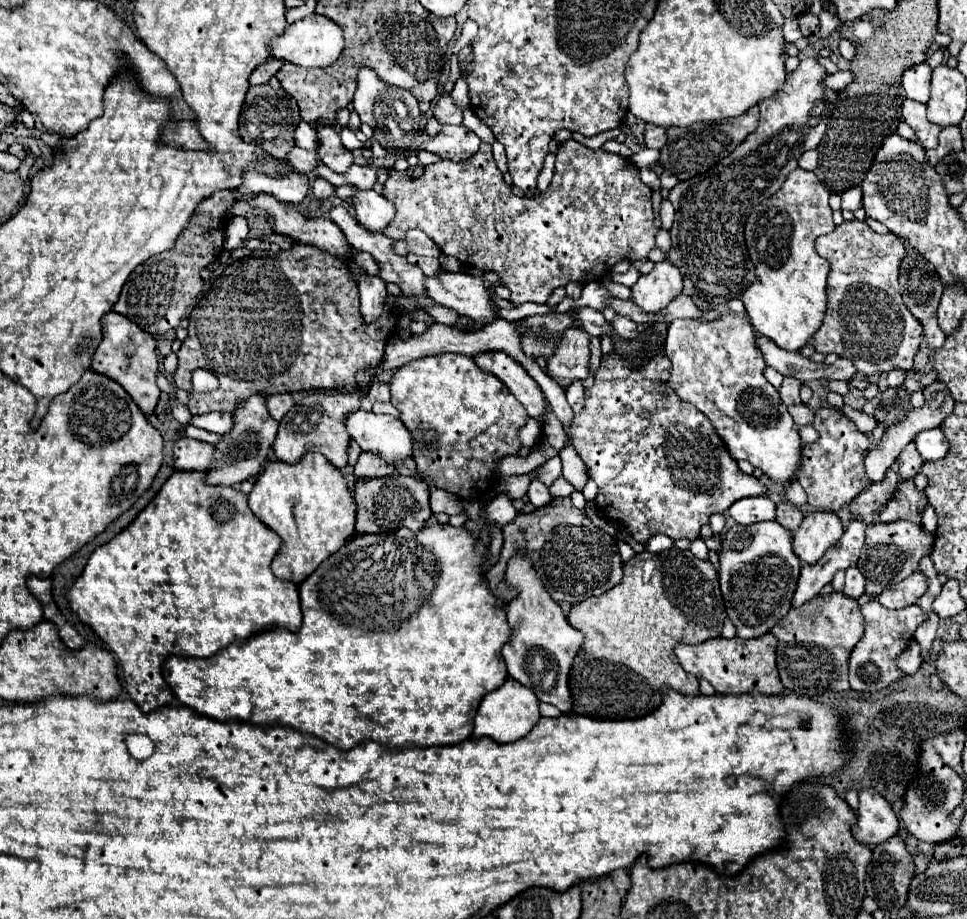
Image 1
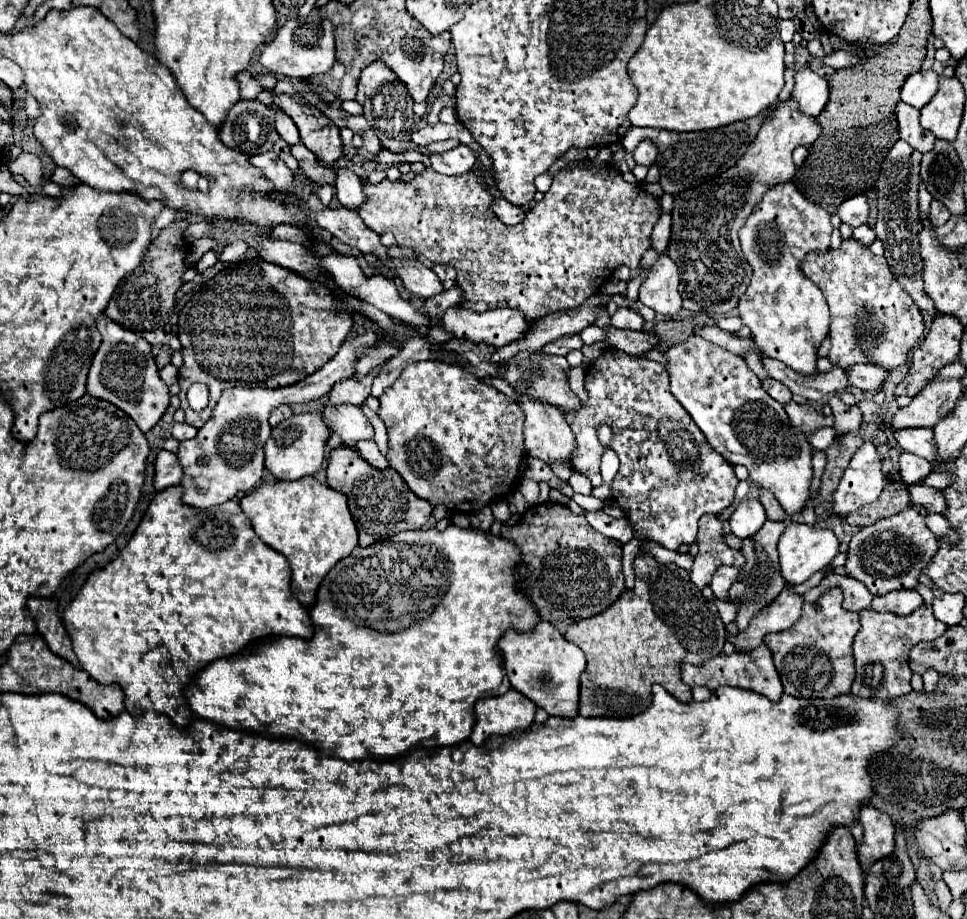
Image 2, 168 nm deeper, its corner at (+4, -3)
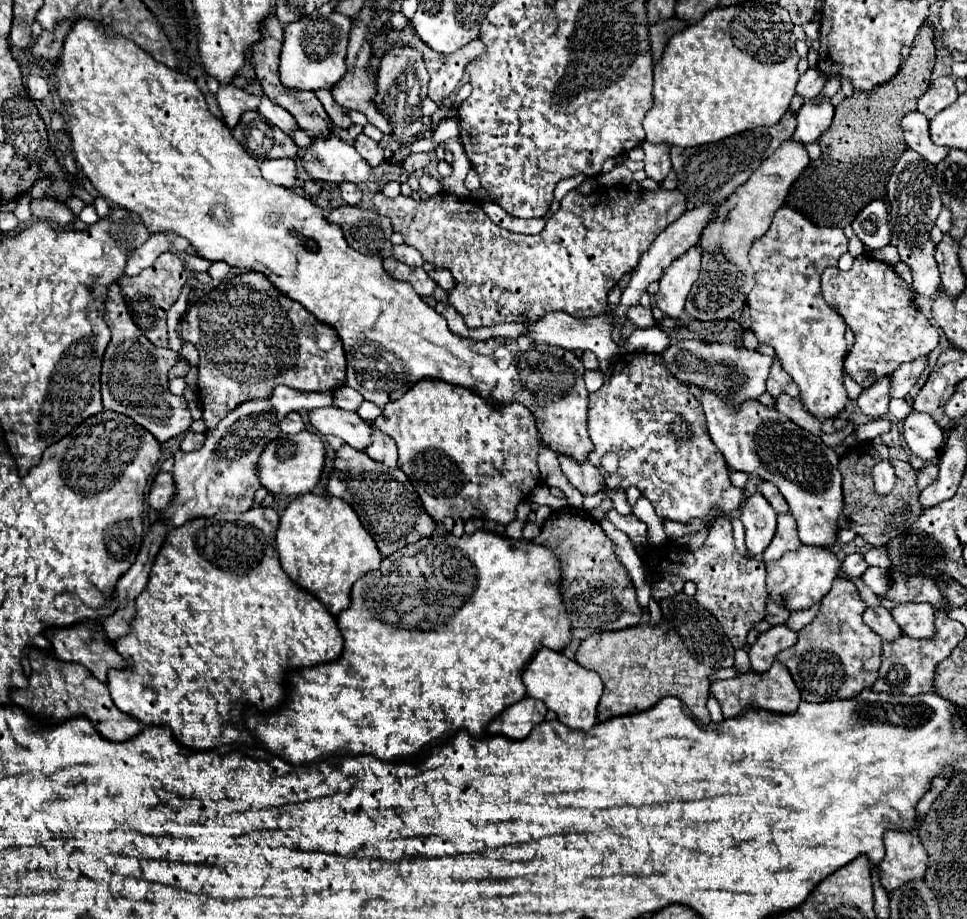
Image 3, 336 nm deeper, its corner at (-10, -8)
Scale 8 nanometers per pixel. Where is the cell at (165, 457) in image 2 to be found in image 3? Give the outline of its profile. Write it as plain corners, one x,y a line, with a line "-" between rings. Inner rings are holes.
160,472
152,484
148,504
154,510
164,510
164,506
168,506
168,502
172,502
172,494
176,494
176,486
172,486
172,474

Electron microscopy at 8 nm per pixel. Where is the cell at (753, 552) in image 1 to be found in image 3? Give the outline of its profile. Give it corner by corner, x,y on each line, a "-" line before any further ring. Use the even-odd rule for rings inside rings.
782,514
782,516
778,516
778,530
776,530
770,546
764,550
762,558
764,558
764,562
778,560
778,558
782,558
784,552
796,550
800,544
802,542
798,538
796,520
792,518
792,514

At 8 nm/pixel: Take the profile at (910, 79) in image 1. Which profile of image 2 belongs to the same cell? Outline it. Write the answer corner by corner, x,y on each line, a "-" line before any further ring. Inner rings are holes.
918,71
910,75
902,87
902,101
922,109
938,91
938,75
930,71

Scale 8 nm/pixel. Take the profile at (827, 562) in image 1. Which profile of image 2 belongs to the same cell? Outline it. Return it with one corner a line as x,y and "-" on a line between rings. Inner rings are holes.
784,589
774,603
770,603
766,609
758,611
758,615
752,617
750,625
740,631
738,635
726,633
726,639
736,647
736,651
752,651
758,645
762,645
764,637
768,633
780,633
790,629
802,611
802,597

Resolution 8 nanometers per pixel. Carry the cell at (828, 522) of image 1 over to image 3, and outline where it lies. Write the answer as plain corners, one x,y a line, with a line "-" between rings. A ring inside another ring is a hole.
802,544
798,550
788,552
780,560
766,564
768,594
772,600
788,606
790,610
808,608
816,602
820,602
824,598
824,594
830,590
832,580
838,576
840,564
842,562
830,548
824,550
824,546
820,548
820,546
804,546

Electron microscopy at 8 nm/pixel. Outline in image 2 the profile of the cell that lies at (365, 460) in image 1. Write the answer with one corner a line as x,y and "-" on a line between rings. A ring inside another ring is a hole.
366,439
366,441
360,441
356,445
358,453
362,453
362,457
374,465
374,467
388,467
388,459
378,451
378,445
374,443
374,439

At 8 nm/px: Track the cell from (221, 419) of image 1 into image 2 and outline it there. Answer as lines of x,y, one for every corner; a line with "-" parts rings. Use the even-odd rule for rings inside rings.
174,423
174,427
172,427
170,433
172,433
172,437
176,441
186,441
186,439
194,437
198,433
198,429
194,429
192,425
186,425
186,423

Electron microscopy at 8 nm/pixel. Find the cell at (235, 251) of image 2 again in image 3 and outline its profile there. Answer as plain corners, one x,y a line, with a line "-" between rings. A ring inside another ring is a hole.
214,262
208,270
208,274
214,278
214,280
224,280
228,274
232,272
232,266
228,266
226,262

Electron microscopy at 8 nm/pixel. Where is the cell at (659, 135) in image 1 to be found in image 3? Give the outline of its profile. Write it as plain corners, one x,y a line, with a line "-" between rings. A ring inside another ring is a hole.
644,142
642,148
646,154
646,158
644,158
646,168
644,170
646,170
648,178
662,182
668,176
668,172
672,170
670,168
670,146
668,144
652,146
650,142

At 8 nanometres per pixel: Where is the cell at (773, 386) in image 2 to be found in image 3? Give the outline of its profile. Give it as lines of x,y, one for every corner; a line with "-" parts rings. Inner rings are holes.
774,360
774,364
772,364
772,372
770,372
770,378
768,378
768,392
772,394
772,398
776,400
780,394
784,394
784,388
786,388
786,384
790,384
792,382
792,378
788,378
788,374
782,370
782,366
780,366
780,362
778,360

